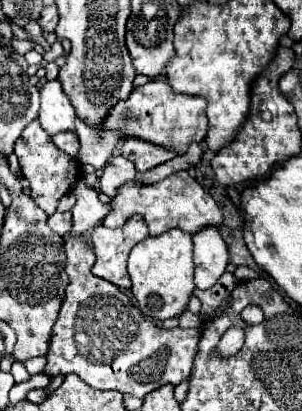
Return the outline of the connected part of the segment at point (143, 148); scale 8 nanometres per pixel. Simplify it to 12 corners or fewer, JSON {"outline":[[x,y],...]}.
{"outline":[[128,137],[122,155],[148,171],[176,157],[174,151]]}

